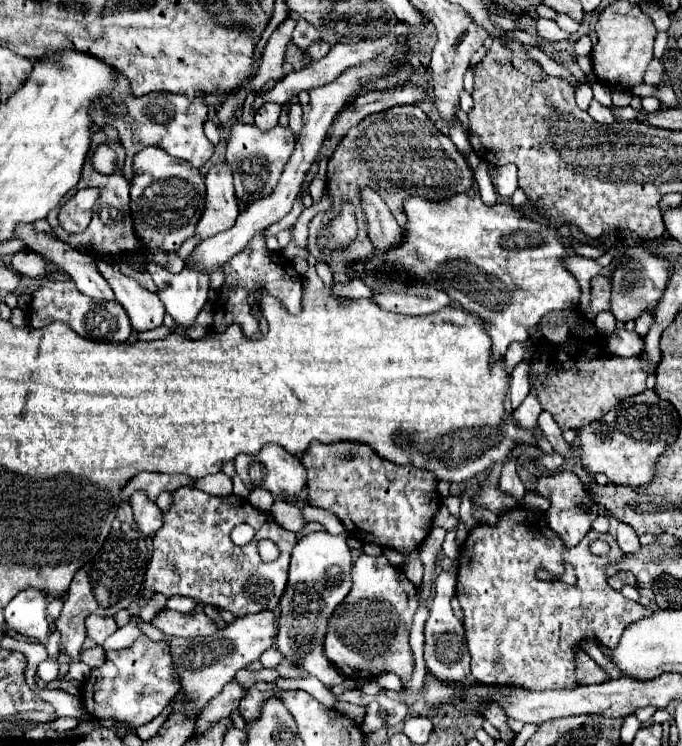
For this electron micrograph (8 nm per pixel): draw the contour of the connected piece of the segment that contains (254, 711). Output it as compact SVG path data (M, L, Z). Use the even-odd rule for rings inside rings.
M256 682L246 696L240 700L240 714L244 716L244 720L254 720L258 716L258 708L264 700L264 696L268 696L268 684L266 682Z

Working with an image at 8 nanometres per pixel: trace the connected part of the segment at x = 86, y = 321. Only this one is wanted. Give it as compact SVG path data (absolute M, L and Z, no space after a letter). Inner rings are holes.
M46 280L38 290L34 290L30 302L30 314L32 314L30 318L32 328L42 328L54 320L64 320L78 336L88 340L126 342L132 332L128 314L116 300L96 300L92 296L86 296L70 280L68 282Z

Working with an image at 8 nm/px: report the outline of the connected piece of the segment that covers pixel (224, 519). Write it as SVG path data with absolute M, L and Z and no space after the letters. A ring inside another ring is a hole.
M178 488L174 492L174 504L170 510L164 512L164 526L154 534L152 538L154 550L152 550L152 558L146 570L146 588L152 592L160 592L164 596L174 596L174 594L182 594L182 596L192 596L196 602L200 604L214 604L220 610L230 610L236 616L246 616L246 614L254 614L260 610L272 610L278 606L278 600L284 592L286 580L288 580L288 564L290 564L290 552L292 546L296 544L296 534L284 530L282 526L278 526L272 518L272 514L264 514L256 508L250 506L250 502L246 498L240 496L210 496L202 490L196 488ZM236 524L250 524L256 530L256 536L244 544L244 546L236 546L230 540L230 532ZM258 536L260 538L268 538L272 542L278 544L280 548L280 558L266 564L260 560L256 544L258 544Z

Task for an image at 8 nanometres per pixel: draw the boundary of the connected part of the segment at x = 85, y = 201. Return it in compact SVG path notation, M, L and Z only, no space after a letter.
M84 188L78 190L62 208L58 214L60 226L68 234L78 234L84 232L86 226L90 224L92 218L92 206L100 198L100 188Z

